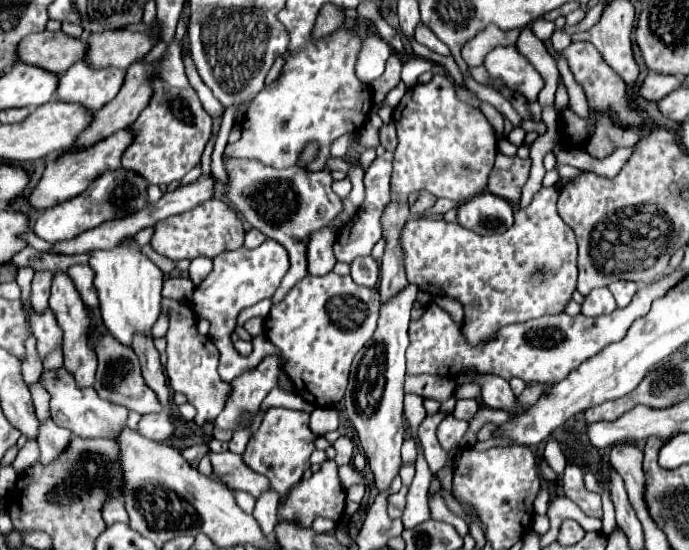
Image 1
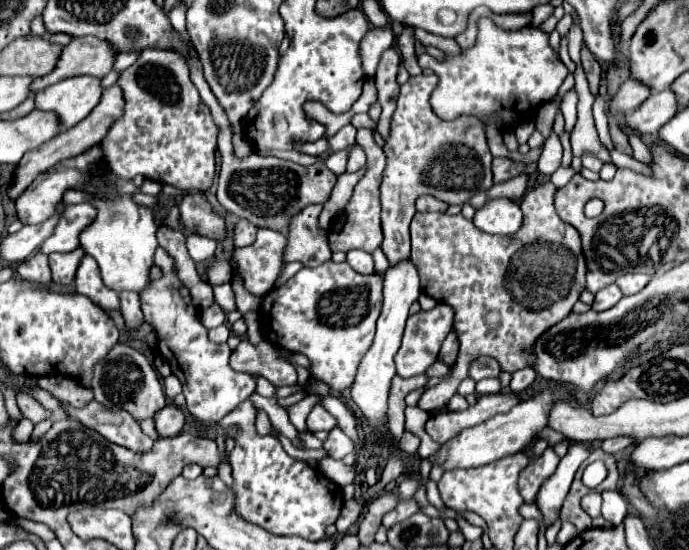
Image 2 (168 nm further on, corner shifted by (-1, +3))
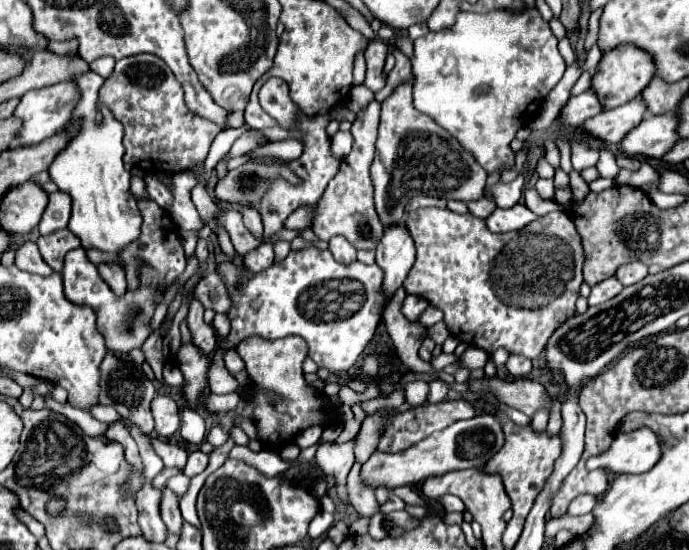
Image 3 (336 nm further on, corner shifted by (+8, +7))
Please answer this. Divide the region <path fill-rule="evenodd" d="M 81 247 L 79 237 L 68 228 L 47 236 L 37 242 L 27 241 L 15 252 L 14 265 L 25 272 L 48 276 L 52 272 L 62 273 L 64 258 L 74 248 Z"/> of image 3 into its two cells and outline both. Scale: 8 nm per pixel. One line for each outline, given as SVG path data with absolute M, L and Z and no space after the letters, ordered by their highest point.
M63 228L63 230L47 236L40 236L36 244L43 261L57 273L62 273L64 258L70 250L81 247L79 237L72 234L68 228Z
M27 241L18 247L15 252L14 265L25 272L40 274L40 276L48 276L54 270L43 261L41 254L35 242Z

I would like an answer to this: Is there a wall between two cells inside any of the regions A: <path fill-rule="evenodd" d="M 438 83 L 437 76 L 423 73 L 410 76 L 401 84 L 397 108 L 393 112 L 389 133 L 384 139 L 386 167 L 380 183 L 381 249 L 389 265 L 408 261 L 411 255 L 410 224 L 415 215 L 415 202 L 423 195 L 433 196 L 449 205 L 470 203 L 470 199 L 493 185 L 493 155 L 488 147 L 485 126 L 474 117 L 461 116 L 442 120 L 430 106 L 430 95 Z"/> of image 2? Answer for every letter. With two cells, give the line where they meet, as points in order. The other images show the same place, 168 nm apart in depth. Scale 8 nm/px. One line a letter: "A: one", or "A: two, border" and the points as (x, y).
A: one

